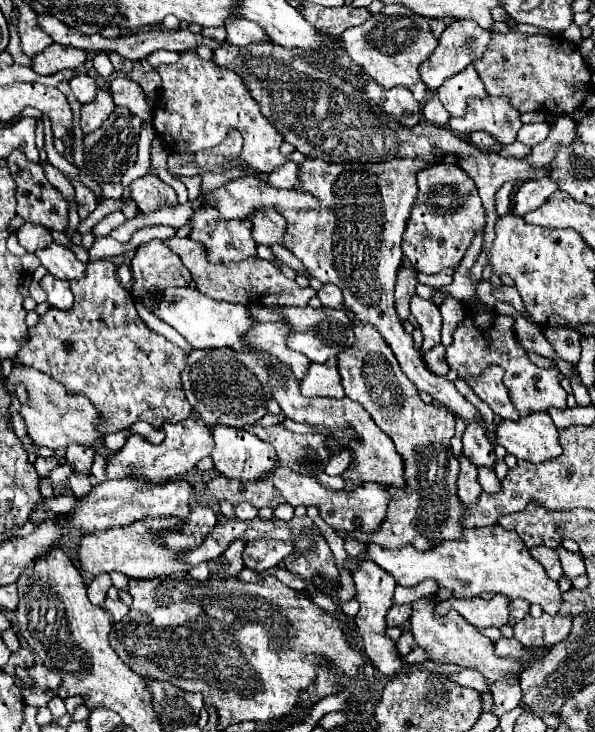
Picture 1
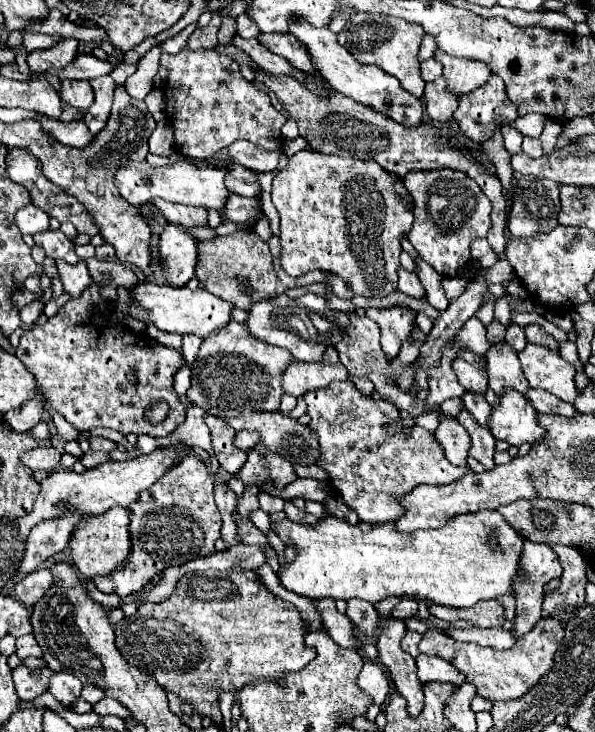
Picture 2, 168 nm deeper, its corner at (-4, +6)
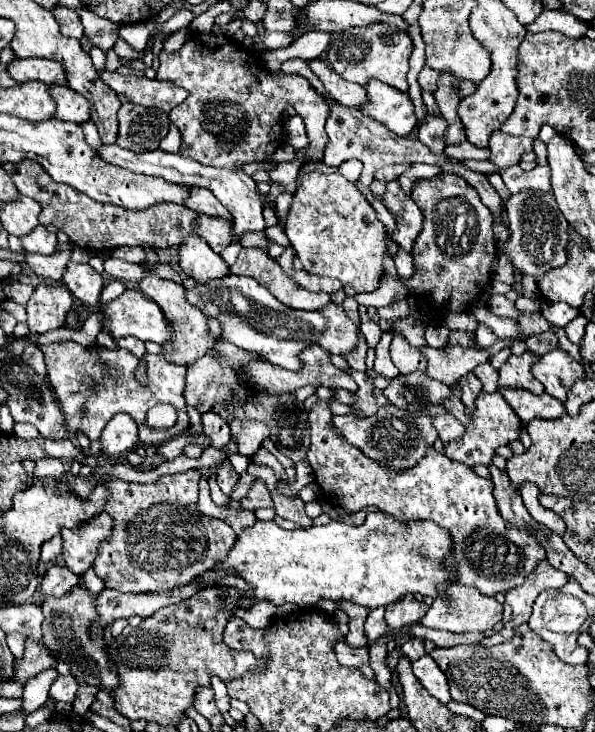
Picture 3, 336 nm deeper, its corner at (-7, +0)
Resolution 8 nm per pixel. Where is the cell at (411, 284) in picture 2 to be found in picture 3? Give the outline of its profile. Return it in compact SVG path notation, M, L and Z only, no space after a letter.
M399 248L399 254L395 256L395 266L397 266L397 274L403 278L403 280L409 280L415 270L413 270L413 256L405 250Z

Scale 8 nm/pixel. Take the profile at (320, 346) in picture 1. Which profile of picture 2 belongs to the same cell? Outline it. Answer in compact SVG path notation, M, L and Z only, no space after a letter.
M286 294L264 298L252 304L248 310L248 332L252 332L258 340L280 346L292 354L298 362L314 362L322 358L322 352L326 346L334 346L342 340L344 330L348 326L348 314L334 312L328 308L328 304L322 300L322 296L316 294L302 294L298 298L290 298Z

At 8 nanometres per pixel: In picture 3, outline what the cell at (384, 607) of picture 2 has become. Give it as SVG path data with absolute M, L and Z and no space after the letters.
M375 608L375 610L369 610L369 616L365 620L365 632L369 636L369 640L379 640L381 636L387 634L387 622L383 618L385 614L385 608Z

